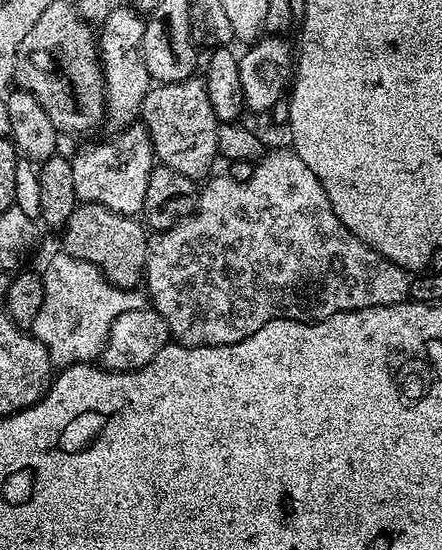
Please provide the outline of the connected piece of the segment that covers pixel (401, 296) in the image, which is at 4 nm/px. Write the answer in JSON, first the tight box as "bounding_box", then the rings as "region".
{"bounding_box":[144,150,409,347],"region":[[[269,150],[256,163],[254,177],[250,177],[250,181],[234,181],[226,173],[220,173],[217,179],[209,178],[200,191],[196,210],[191,215],[187,215],[185,219],[179,219],[170,229],[151,236],[148,244],[148,260],[144,270],[146,295],[154,310],[166,321],[168,334],[175,342],[187,347],[230,345],[242,342],[246,337],[250,337],[250,333],[258,333],[258,329],[262,329],[262,325],[275,319],[293,319],[299,323],[316,323],[320,319],[329,319],[343,311],[385,307],[403,303],[409,298],[409,272],[398,266],[397,263],[392,263],[386,257],[382,257],[374,249],[367,247],[358,237],[354,237],[354,233],[350,233],[350,229],[346,229],[346,225],[342,225],[342,221],[338,221],[338,217],[330,205],[330,197],[326,197],[326,189],[322,189],[318,177],[314,177],[314,173],[310,173],[306,161],[302,161],[302,157],[298,157],[295,150],[287,150]]]}

